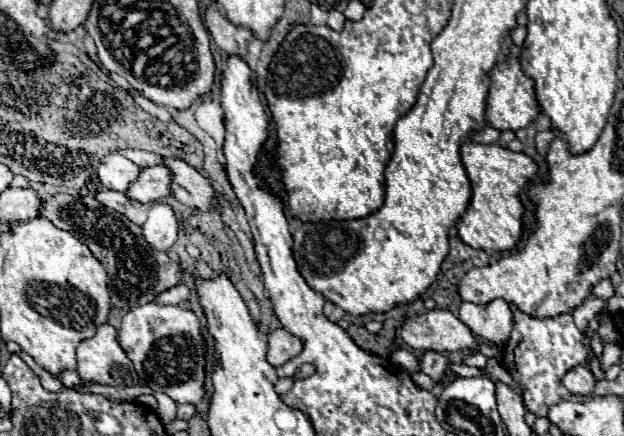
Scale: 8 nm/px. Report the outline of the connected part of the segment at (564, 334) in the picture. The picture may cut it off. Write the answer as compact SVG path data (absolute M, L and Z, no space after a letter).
M512 308L516 328L504 348L504 362L510 374L526 388L524 406L532 410L536 416L546 416L552 404L560 402L558 384L560 378L578 364L588 364L586 348L582 346L582 332L572 322L570 314L562 314L558 318L530 318Z

